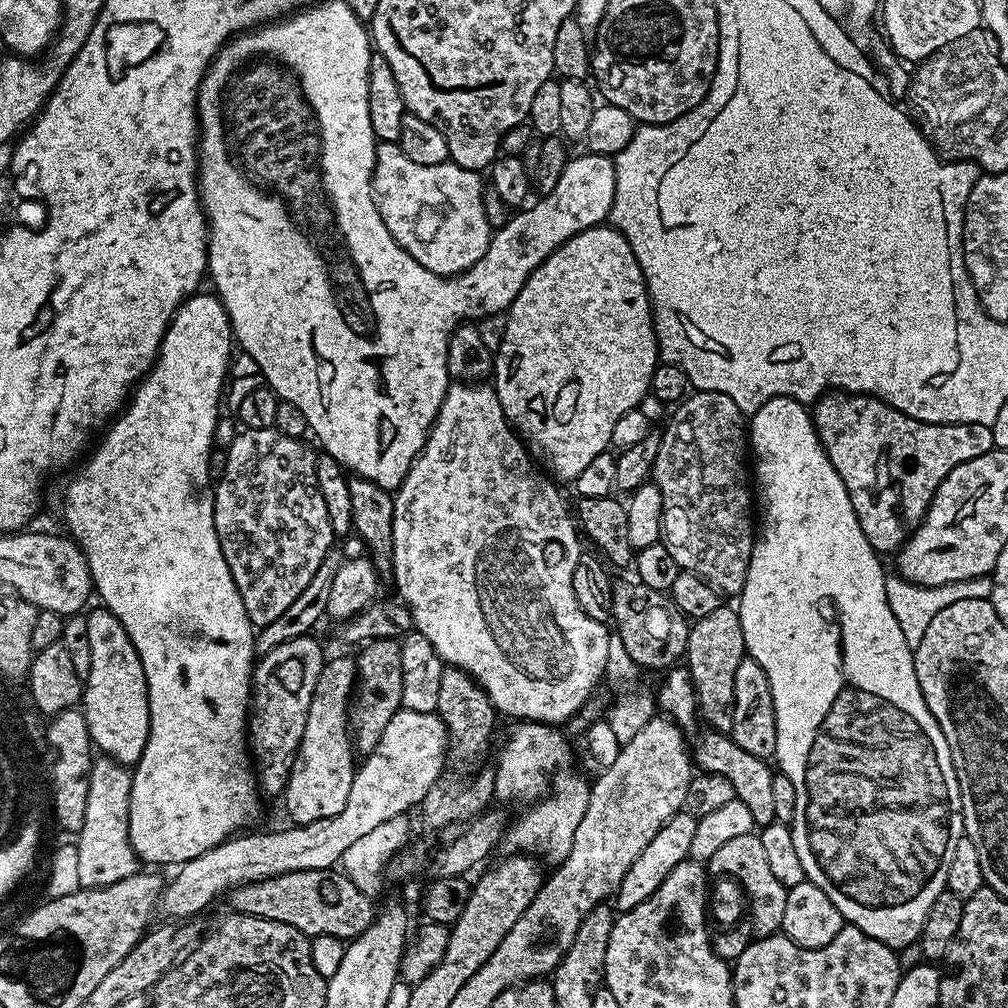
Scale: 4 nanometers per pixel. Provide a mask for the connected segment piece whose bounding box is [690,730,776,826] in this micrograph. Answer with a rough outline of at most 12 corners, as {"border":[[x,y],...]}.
{"border":[[715,730],[690,736],[695,763],[730,778],[757,826],[773,823],[769,761]]}

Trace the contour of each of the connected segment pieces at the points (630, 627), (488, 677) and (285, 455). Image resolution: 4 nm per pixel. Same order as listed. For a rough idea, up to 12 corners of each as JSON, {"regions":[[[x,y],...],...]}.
{"regions":[[[613,581],[614,630],[639,669],[685,655],[690,624],[667,593]],[[491,383],[394,492],[415,631],[497,713],[605,679],[578,524]],[[237,431],[218,542],[253,626],[334,544],[317,453]]]}

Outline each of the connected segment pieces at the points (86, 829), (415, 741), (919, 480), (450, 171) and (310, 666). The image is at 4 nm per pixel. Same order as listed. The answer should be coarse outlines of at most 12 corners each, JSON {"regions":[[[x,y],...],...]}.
{"regions":[[[100,758],[75,841],[78,882],[138,871],[128,841],[132,772]],[[401,707],[338,814],[252,830],[175,869],[184,922],[240,884],[336,868],[445,775],[439,715]],[[825,394],[816,433],[878,554],[915,532],[986,424]],[[376,145],[372,197],[426,270],[486,254],[480,172]],[[309,634],[254,664],[259,787],[279,797],[326,663]]]}

